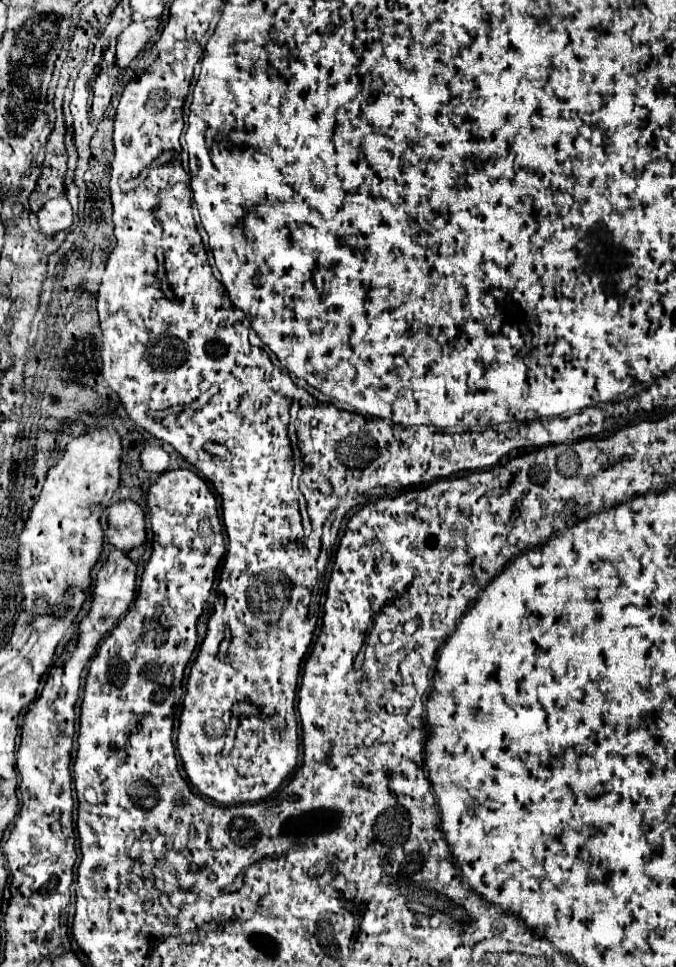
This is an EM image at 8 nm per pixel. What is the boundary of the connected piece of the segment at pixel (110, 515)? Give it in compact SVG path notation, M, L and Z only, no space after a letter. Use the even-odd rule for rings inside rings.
M118 501L106 509L106 541L128 553L146 539L144 511L134 501Z

